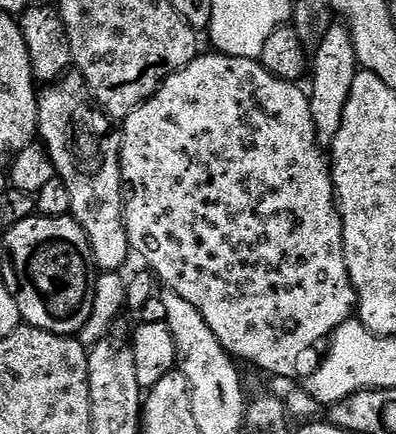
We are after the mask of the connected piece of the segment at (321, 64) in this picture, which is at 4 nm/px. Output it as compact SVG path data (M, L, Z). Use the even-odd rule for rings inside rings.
M336 23L330 27L328 33L324 35L324 40L314 49L310 59L310 78L312 81L308 86L309 108L312 114L313 125L316 127L316 137L318 146L323 149L328 149L335 141L335 136L340 131L340 123L343 120L344 106L347 105L348 95L352 89L352 81L359 71L357 59L355 57L355 49L350 42L349 30Z

